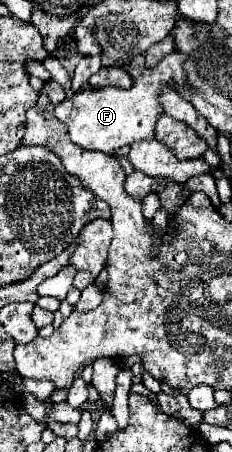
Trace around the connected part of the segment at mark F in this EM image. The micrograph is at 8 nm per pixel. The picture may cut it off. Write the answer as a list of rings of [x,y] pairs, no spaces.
[[[182,52],[168,54],[156,68],[146,68],[140,78],[134,80],[132,88],[100,88],[100,90],[82,90],[72,98],[66,98],[56,106],[56,118],[68,126],[70,138],[84,150],[98,150],[104,154],[114,154],[120,146],[130,146],[140,140],[154,138],[156,120],[164,114],[160,104],[162,86],[170,86],[172,82],[184,84],[186,74],[182,70],[186,56]]]

